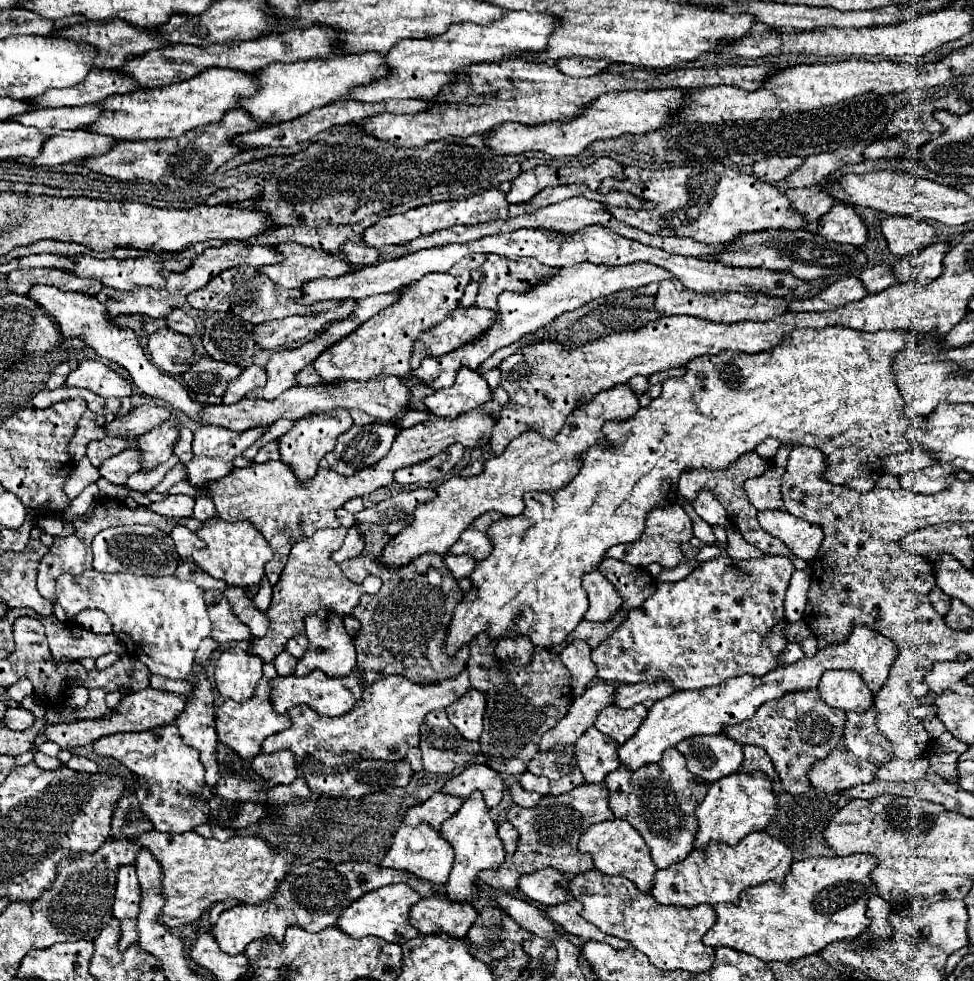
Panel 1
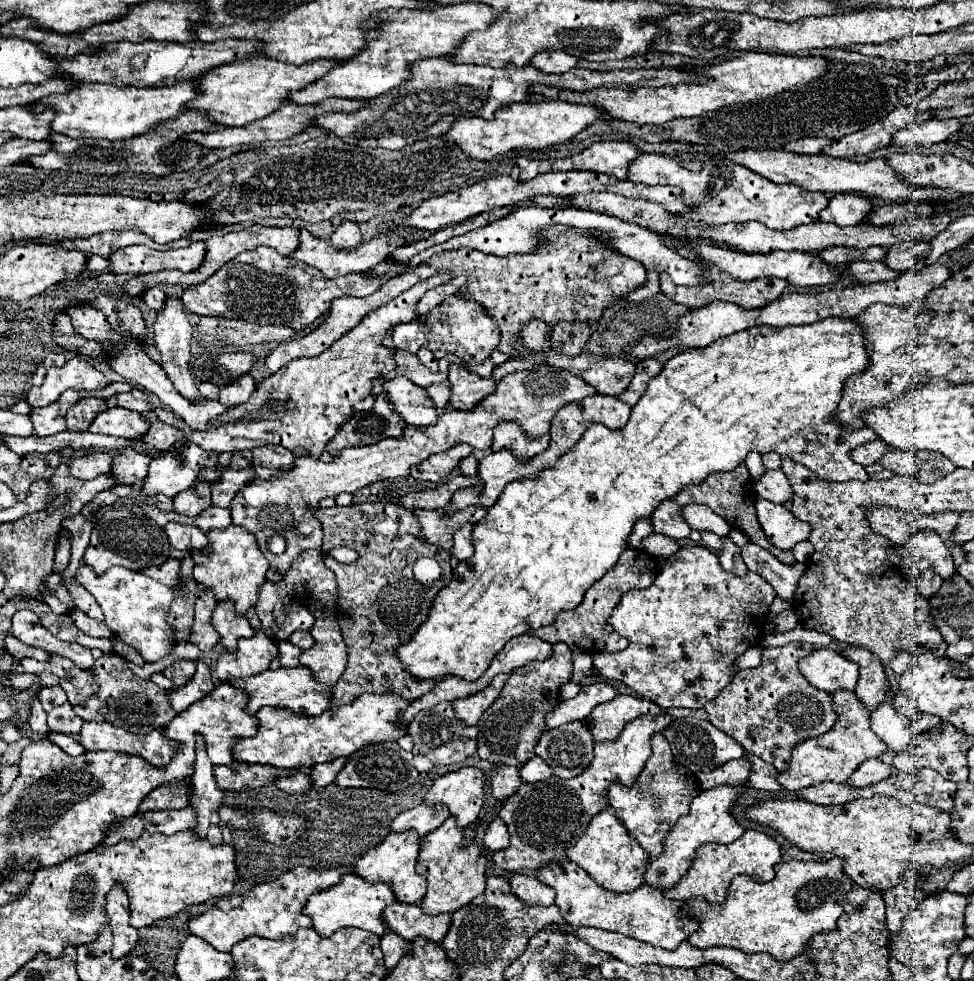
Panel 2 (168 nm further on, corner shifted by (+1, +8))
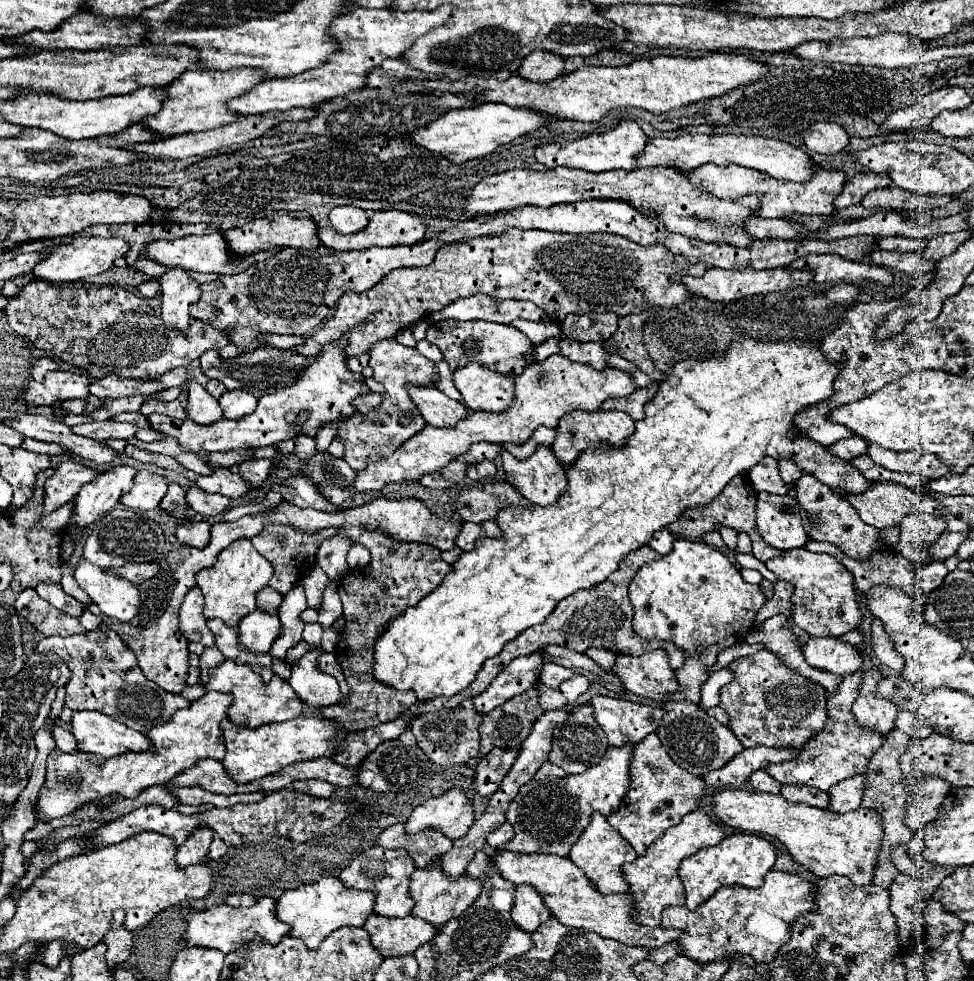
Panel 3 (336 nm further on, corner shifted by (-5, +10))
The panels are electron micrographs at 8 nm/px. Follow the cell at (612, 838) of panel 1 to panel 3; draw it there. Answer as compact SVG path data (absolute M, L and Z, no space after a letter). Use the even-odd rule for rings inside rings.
M592 812L588 828L582 832L578 842L570 848L568 858L586 874L586 878L594 884L600 894L624 894L628 890L626 880L622 878L622 866L626 862L636 860L636 852L632 846L606 822L606 818L598 812Z

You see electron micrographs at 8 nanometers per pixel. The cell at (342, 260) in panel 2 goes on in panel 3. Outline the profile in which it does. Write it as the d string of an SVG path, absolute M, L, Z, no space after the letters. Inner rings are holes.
M396 208L374 214L370 218L368 226L358 234L342 236L342 234L334 232L334 228L330 228L330 226L318 230L318 236L320 236L322 244L330 244L332 250L364 250L364 248L370 248L370 246L408 246L408 244L422 242L424 234L426 234L426 224L422 220L414 218L410 212L396 210Z

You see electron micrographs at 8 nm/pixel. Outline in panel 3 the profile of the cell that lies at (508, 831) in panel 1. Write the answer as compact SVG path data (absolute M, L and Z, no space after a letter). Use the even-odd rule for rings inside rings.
M504 822L498 830L494 830L494 832L488 836L486 842L488 842L492 848L498 850L502 844L506 844L508 840L512 840L512 836L514 836L514 828L512 828L508 822Z

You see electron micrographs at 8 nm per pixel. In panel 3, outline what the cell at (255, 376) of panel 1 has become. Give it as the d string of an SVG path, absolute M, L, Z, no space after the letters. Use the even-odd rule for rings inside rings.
M234 390L220 396L220 406L224 410L226 420L240 420L242 416L248 416L254 412L258 400L248 390Z

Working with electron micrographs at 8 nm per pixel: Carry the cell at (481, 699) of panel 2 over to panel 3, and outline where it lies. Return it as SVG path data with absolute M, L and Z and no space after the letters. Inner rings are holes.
M530 654L530 656L518 656L514 658L502 674L498 674L490 686L474 698L474 708L480 714L492 712L496 706L504 704L506 700L534 688L540 680L540 674L544 670L544 656L542 654Z

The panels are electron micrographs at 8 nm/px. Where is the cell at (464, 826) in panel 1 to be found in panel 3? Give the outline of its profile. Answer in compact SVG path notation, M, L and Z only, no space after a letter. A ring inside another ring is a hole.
M432 862L424 870L414 870L412 880L410 880L410 896L414 898L414 908L410 914L440 928L448 920L458 918L478 898L478 894L482 892L482 884L478 884L478 882L480 880L470 880L468 876L460 876L456 880L450 880L446 874L440 872L438 862Z

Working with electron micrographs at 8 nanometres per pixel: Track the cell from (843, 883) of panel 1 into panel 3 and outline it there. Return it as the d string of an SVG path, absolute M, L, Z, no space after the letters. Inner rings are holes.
M768 872L764 884L760 888L748 890L740 886L726 886L718 890L710 900L700 904L696 910L688 910L686 906L670 906L662 912L662 926L664 928L680 928L682 936L676 940L682 948L682 956L696 960L700 964L714 962L714 960L728 960L730 956L752 956L754 962L770 962L774 960L778 948L790 940L790 924L802 912L814 910L814 884L810 880L802 880L788 872Z

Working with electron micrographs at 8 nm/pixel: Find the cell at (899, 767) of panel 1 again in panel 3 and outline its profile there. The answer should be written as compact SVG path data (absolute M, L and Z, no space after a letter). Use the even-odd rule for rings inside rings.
M854 776L850 780L842 780L840 784L834 784L834 788L828 790L830 794L828 810L844 814L860 808L862 792L864 792L864 776Z

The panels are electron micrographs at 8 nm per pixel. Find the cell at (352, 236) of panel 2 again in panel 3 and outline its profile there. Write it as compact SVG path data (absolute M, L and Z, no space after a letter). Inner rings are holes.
M336 206L330 210L328 220L330 220L332 228L336 228L340 234L360 232L368 224L366 212L356 206Z

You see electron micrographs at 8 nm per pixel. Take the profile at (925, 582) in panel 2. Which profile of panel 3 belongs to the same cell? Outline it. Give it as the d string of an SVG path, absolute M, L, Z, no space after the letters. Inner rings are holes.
M932 562L928 568L924 568L920 574L918 574L918 588L928 594L932 592L938 584L942 584L942 580L946 578L948 570L944 566L944 562Z

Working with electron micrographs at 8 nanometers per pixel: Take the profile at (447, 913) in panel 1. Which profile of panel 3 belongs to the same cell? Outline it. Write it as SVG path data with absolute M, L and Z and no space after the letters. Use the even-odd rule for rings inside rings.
M370 914L362 928L370 934L370 942L374 948L378 948L378 952L382 952L384 958L412 954L418 946L426 944L436 934L434 926L418 920L416 916L384 918Z

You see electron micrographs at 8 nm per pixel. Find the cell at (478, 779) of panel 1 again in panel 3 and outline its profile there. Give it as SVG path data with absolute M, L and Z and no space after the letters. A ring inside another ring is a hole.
M450 788L444 796L430 798L406 820L406 834L422 832L424 828L432 828L448 836L450 840L462 838L468 828L474 824L472 800L464 796L462 790Z

